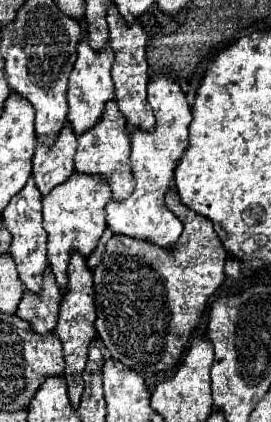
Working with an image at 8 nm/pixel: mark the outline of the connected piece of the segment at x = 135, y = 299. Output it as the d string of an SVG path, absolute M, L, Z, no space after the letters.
M168 188L166 206L182 220L184 230L174 248L162 248L148 240L134 240L128 236L114 234L102 254L100 264L94 268L94 298L96 298L96 330L102 344L110 350L112 358L120 360L124 366L150 376L154 372L170 370L184 352L192 330L196 328L200 314L204 312L210 296L218 292L224 284L224 262L226 250L214 232L206 216L196 214L180 202L176 188Z

